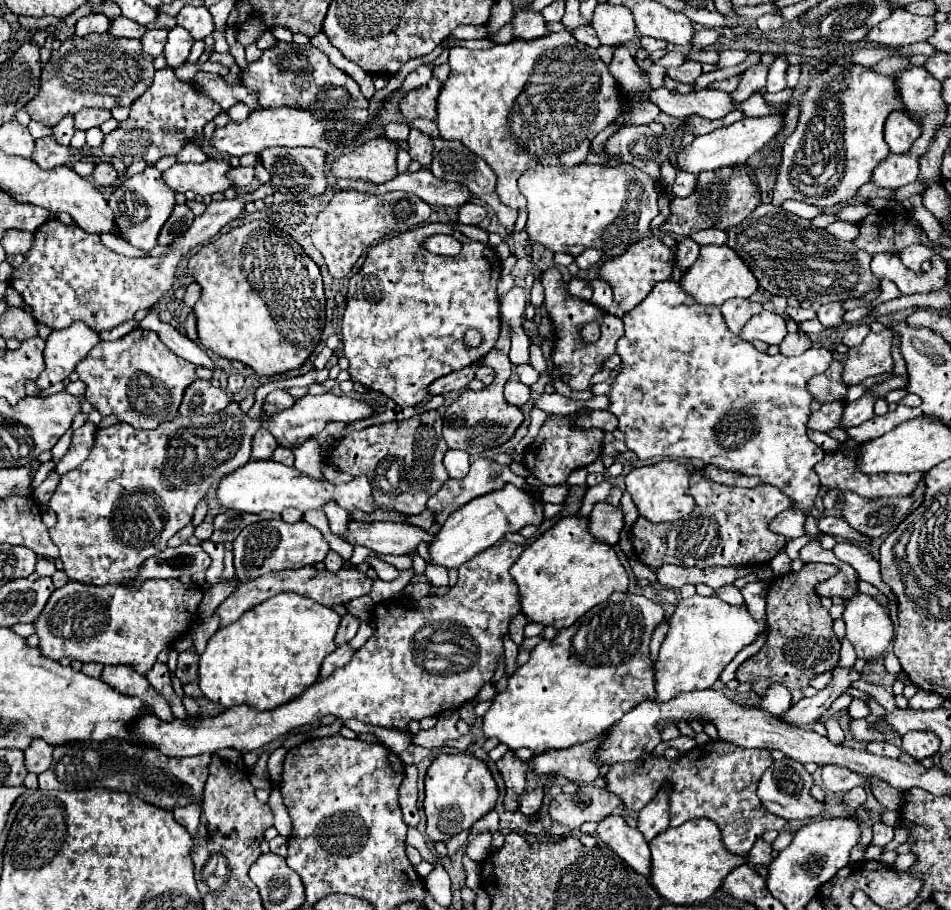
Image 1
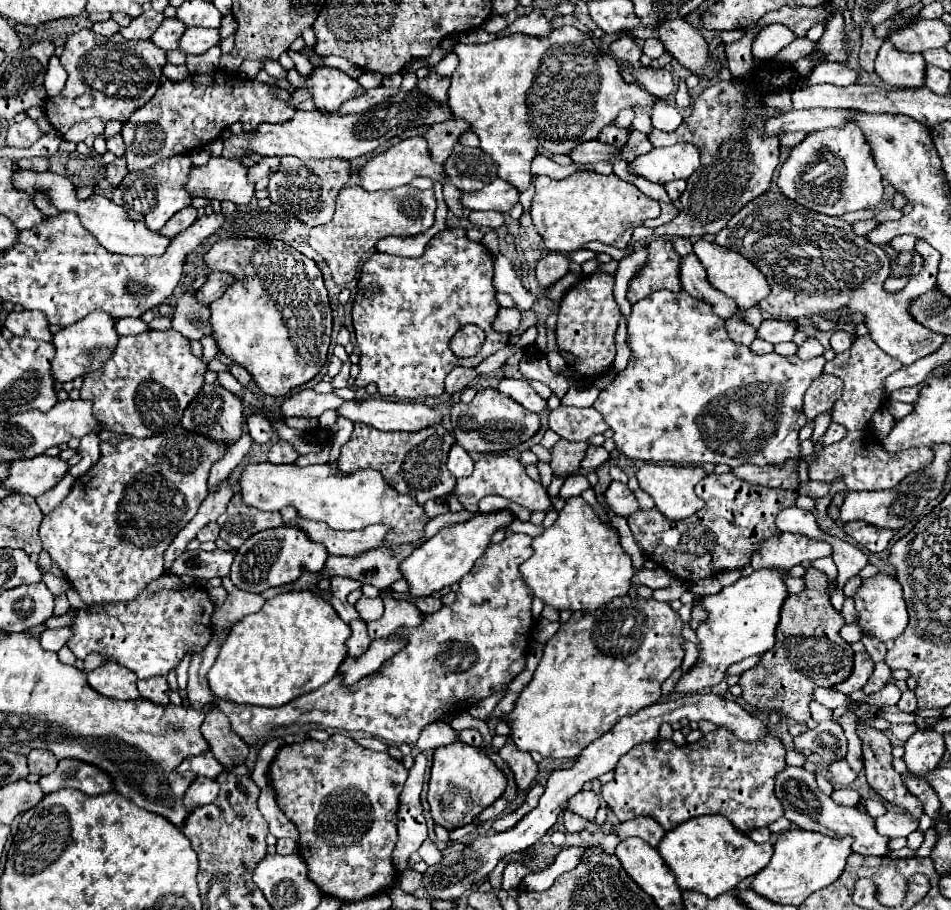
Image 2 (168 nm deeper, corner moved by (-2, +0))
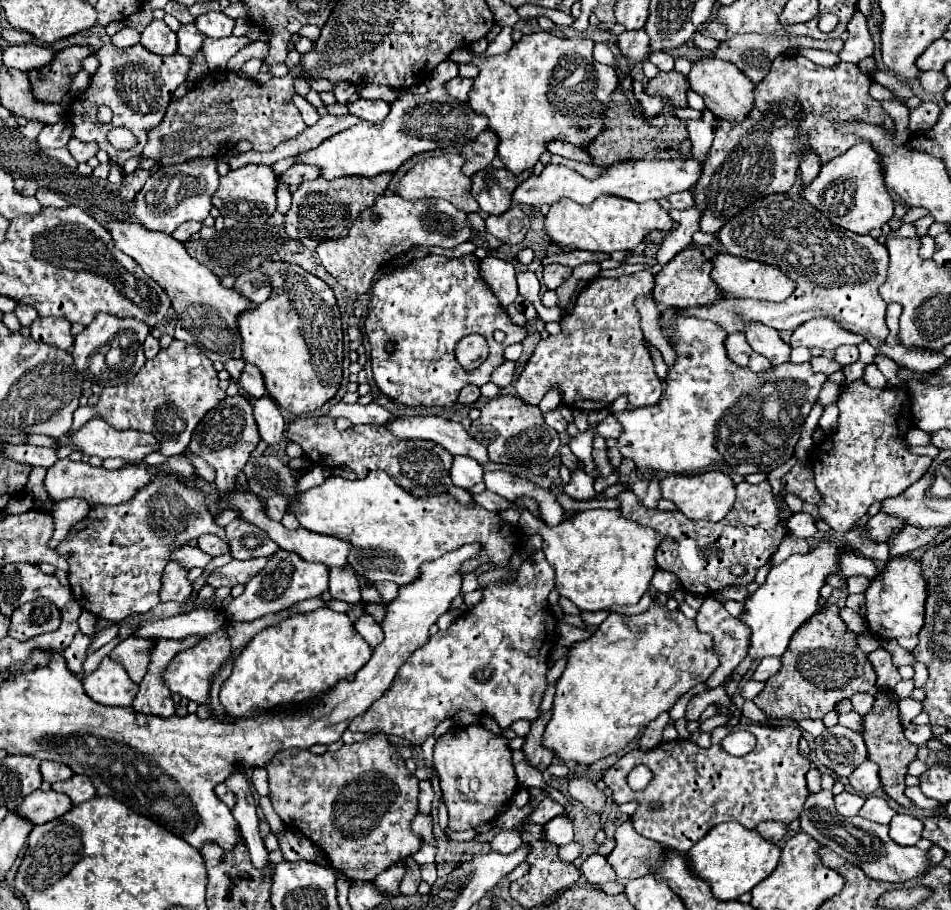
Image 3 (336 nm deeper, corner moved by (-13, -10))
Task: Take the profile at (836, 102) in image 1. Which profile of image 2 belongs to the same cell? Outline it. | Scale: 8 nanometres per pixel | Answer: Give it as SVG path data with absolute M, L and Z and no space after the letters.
M853 120L845 122L841 128L807 134L803 142L789 150L779 170L777 184L783 196L827 216L875 208L883 196L883 176L873 160L867 138L863 138L863 132Z

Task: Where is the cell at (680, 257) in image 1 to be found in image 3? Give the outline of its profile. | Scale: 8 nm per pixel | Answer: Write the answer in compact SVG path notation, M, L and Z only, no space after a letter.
M748 324L744 334L752 350L766 356L772 366L778 366L790 360L790 346L780 340L778 330L768 328L764 324Z

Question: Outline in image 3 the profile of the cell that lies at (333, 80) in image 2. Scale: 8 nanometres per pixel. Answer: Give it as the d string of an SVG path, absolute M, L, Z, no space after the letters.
M358 98L356 102L348 104L348 110L350 110L352 116L358 116L360 120L380 122L390 112L390 104L386 100L364 100L364 98Z

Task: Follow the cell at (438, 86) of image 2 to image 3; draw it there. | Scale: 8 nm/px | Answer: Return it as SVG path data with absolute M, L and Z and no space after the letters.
M456 76L454 80L450 80L446 84L448 94L454 96L454 98L458 98L458 100L468 100L470 88L472 88L472 80L470 78L460 78L460 76Z

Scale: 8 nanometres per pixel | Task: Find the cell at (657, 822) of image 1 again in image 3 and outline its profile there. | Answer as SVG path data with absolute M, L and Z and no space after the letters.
M628 818L616 828L616 848L608 856L608 864L616 874L616 882L626 884L628 880L646 876L650 866L660 860L658 856L662 856L662 850L666 850L666 846L640 836Z

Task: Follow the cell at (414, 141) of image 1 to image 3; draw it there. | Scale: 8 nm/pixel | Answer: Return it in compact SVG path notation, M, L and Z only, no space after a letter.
M490 130L482 132L472 144L464 146L462 152L462 156L466 158L466 164L462 168L464 174L472 176L474 172L486 170L496 156L496 148L498 148L498 136L494 136L494 132Z

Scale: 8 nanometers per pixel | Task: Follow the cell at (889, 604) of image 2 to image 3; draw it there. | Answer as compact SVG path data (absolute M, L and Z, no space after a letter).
M892 558L882 572L876 574L866 596L866 624L872 634L880 640L894 640L900 636L916 636L924 624L926 606L926 578L922 576L920 560L914 558Z

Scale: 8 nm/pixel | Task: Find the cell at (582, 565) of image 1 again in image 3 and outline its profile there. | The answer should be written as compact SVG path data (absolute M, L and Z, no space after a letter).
M489 490L473 495L473 499L488 511L522 510L520 530L542 536L542 552L556 570L558 594L570 598L580 610L610 610L612 606L636 604L658 570L654 552L662 542L662 534L632 522L620 510L586 510L554 528L546 528L528 508L516 506Z

